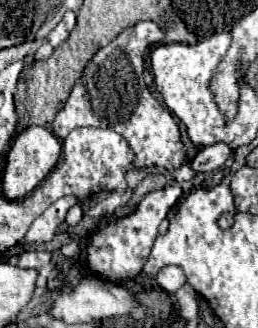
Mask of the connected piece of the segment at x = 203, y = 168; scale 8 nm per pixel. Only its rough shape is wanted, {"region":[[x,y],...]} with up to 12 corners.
{"region":[[227,144],[199,150],[191,168],[211,172],[233,154]]}

